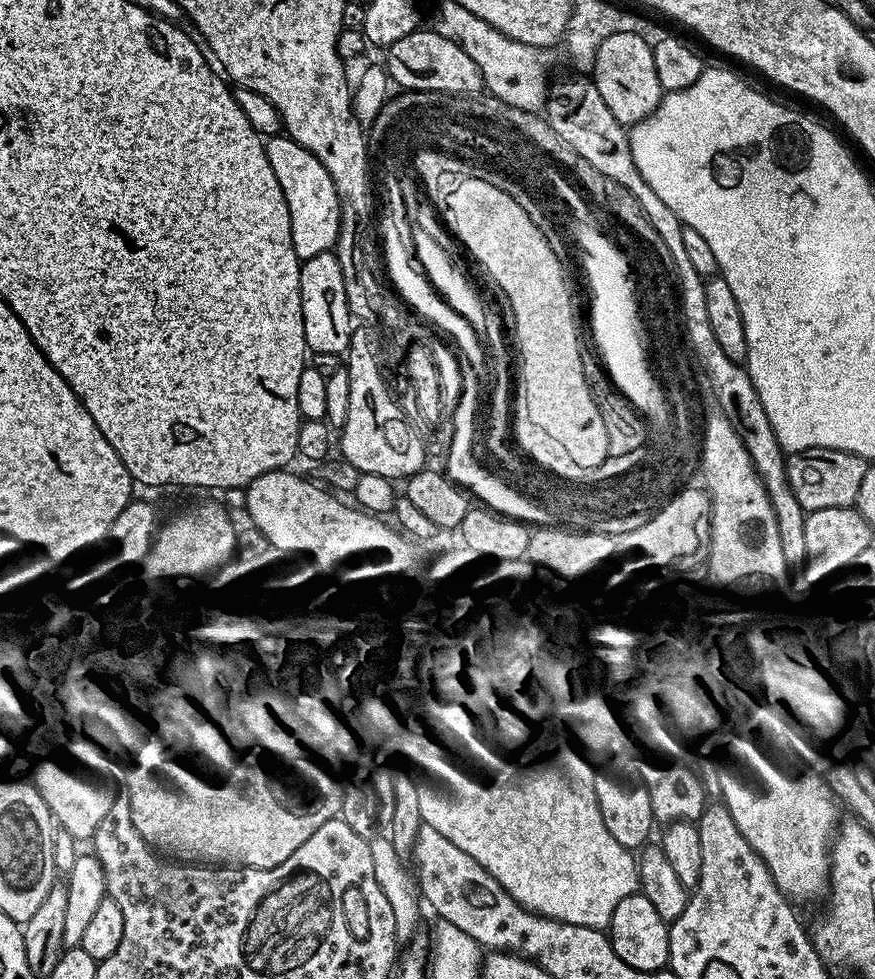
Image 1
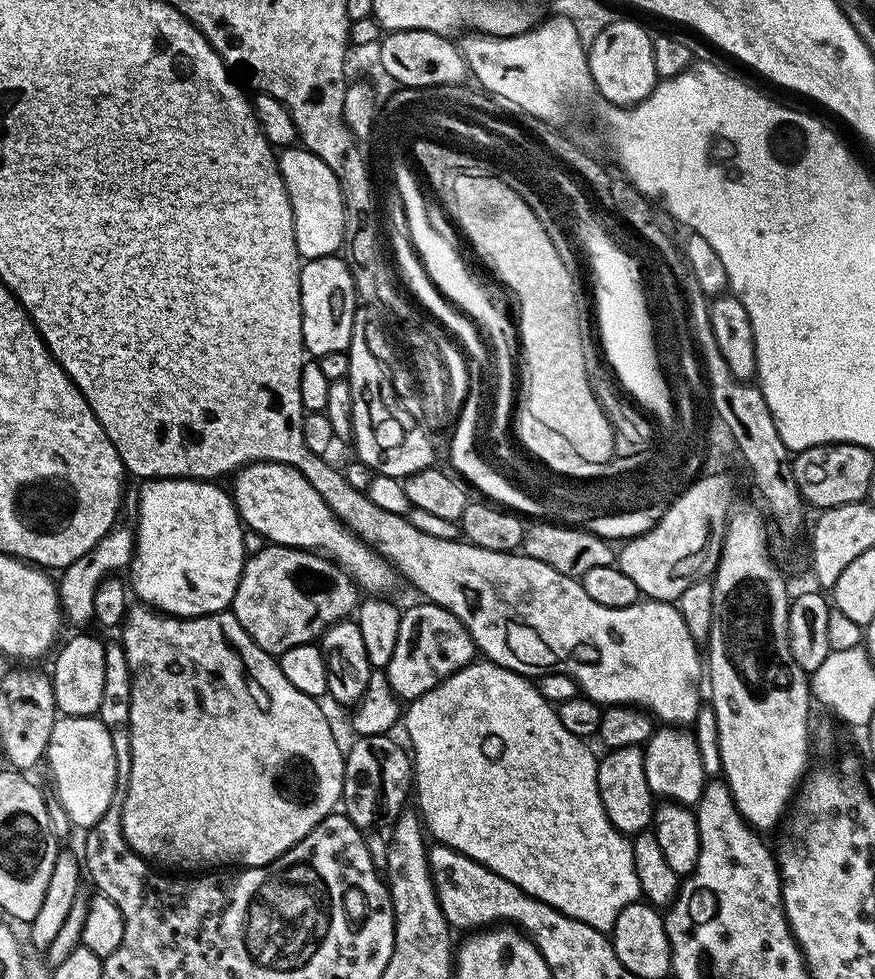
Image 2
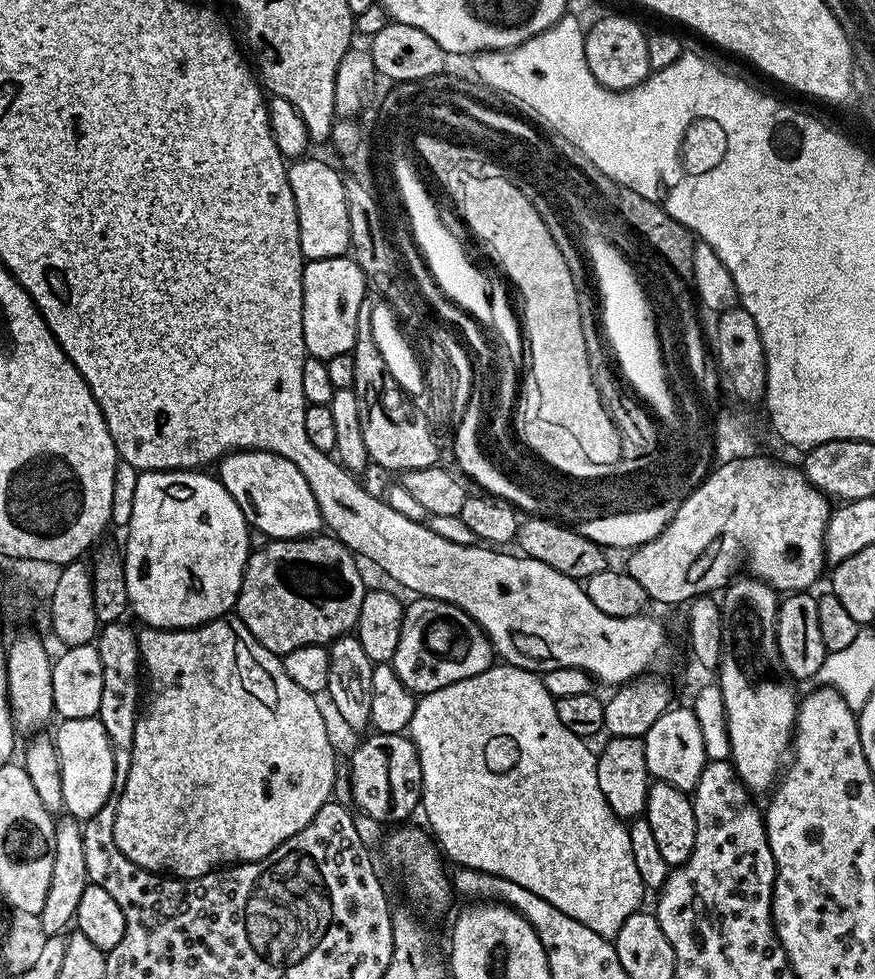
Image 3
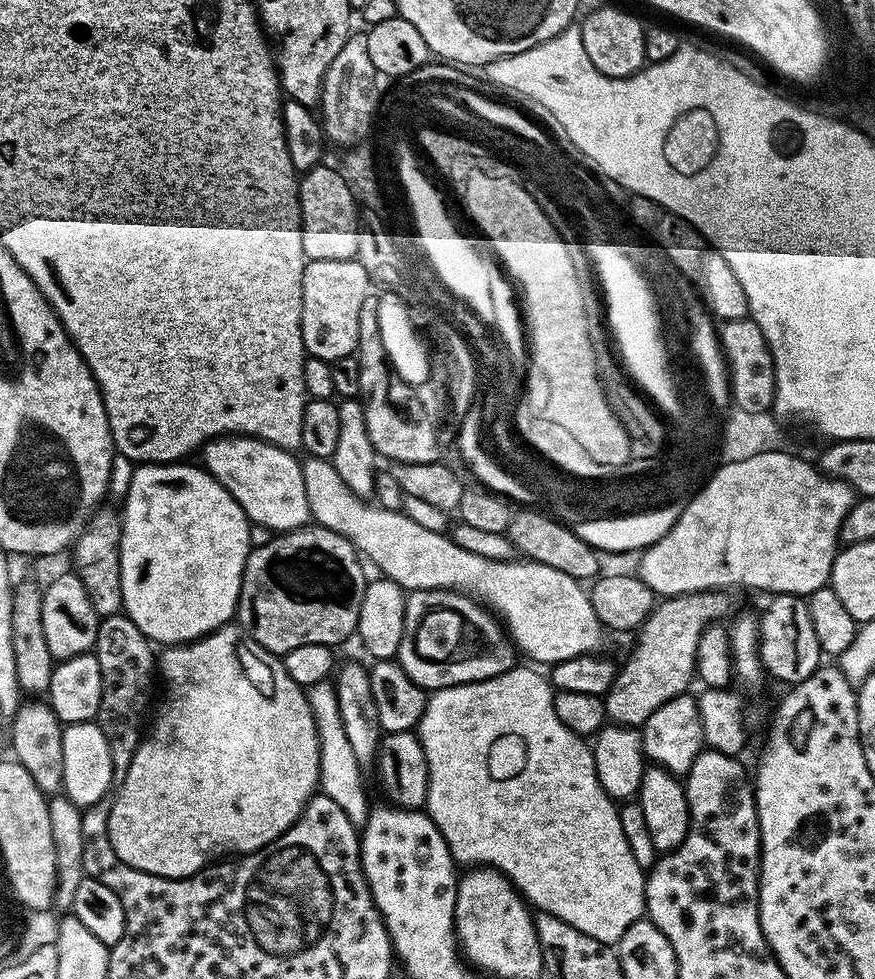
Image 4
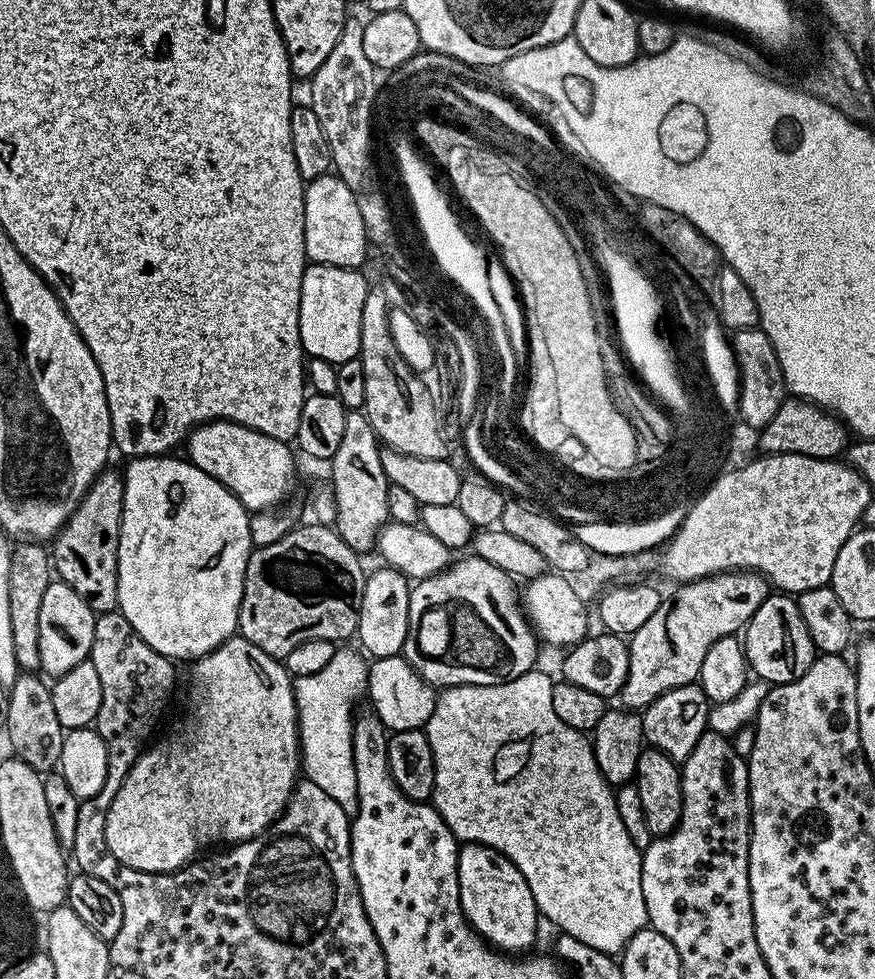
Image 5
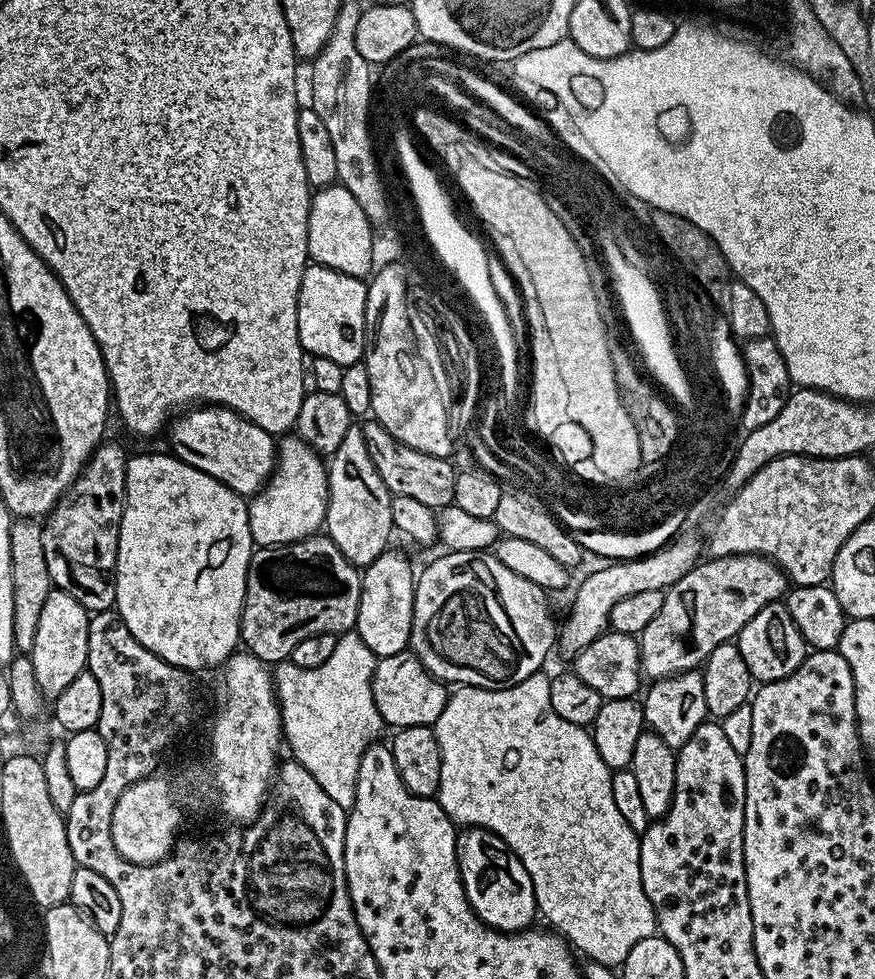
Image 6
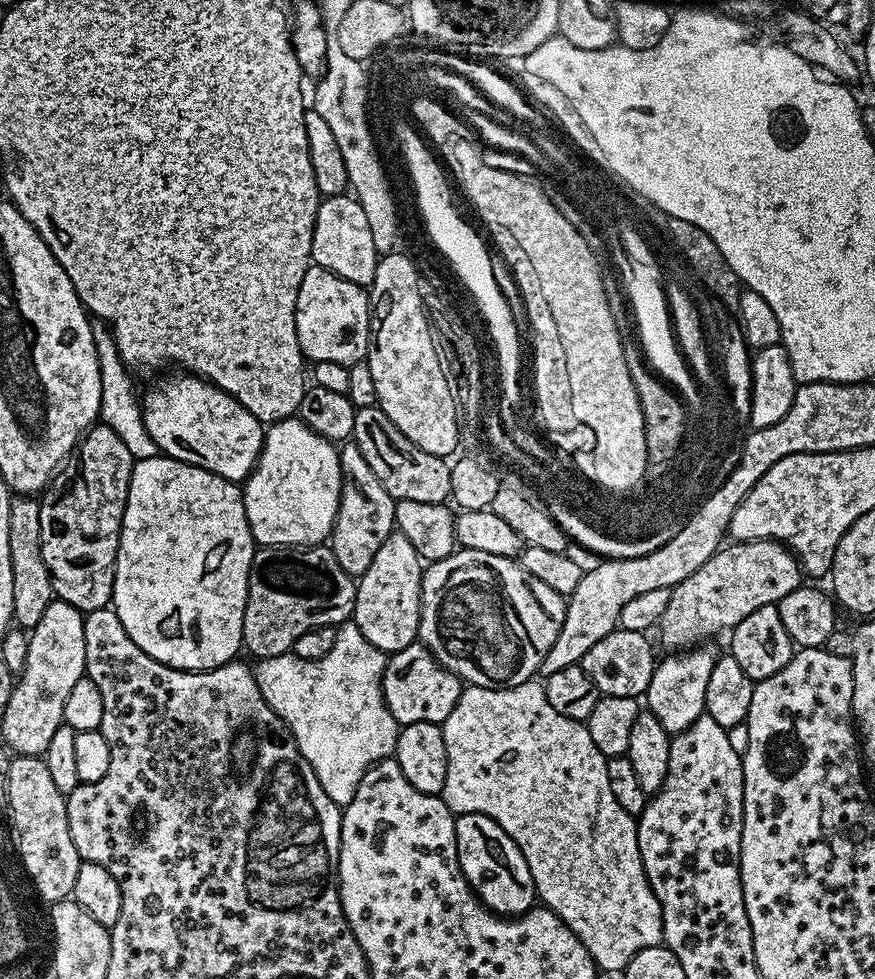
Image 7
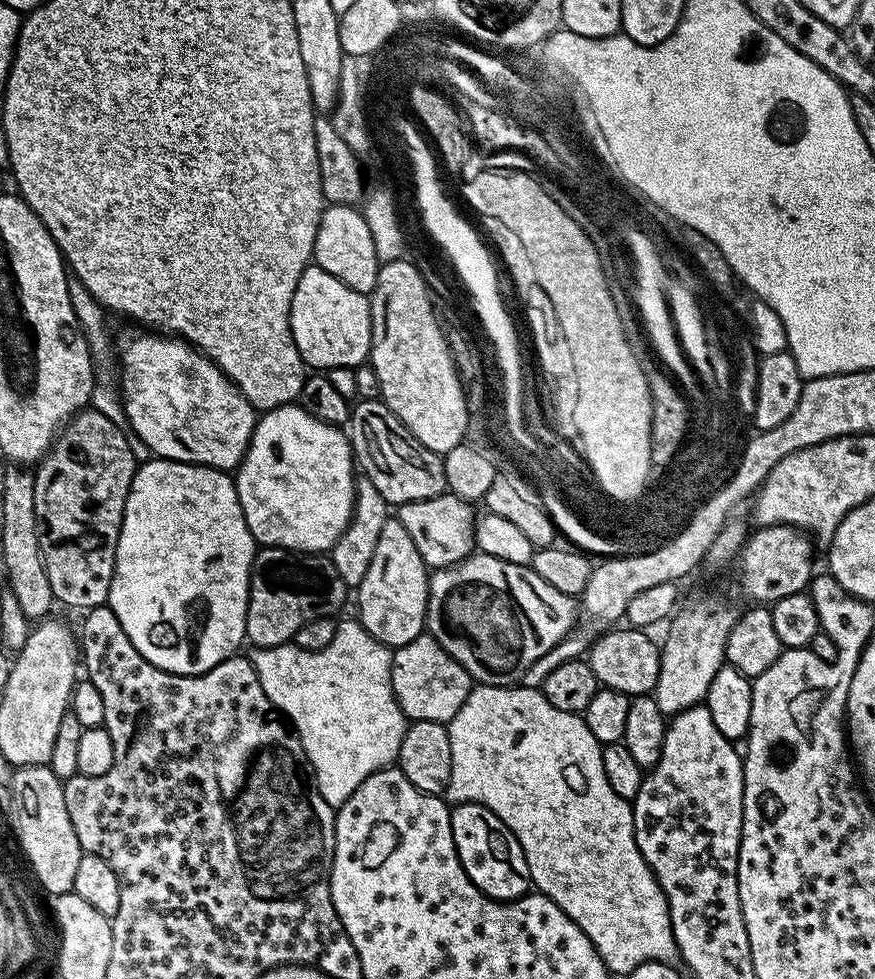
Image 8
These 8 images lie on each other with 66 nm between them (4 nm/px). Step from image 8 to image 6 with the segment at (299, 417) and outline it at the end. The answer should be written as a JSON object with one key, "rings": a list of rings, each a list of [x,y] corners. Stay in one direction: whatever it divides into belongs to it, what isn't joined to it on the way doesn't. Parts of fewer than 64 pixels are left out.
{"rings":[[[288,434],[279,441],[276,466],[267,484],[251,497],[248,504],[248,521],[253,545],[273,548],[275,544],[289,544],[317,535],[324,528],[328,509],[328,469],[320,453],[295,434]]]}

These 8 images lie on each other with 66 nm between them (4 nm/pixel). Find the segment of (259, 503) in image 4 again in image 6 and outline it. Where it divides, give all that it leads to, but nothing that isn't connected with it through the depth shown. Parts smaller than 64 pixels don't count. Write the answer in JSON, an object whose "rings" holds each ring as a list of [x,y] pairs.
{"rings":[[[196,406],[171,421],[171,455],[210,474],[240,496],[251,498],[268,483],[276,466],[277,441],[252,420],[239,416],[233,408]]]}

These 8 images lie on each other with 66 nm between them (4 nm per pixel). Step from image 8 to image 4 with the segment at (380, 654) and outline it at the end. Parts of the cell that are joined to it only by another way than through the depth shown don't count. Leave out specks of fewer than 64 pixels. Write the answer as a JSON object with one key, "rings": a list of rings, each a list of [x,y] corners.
{"rings":[[[331,683],[311,685],[307,693],[308,704],[312,707],[312,717],[316,723],[316,733],[320,739],[320,782],[319,791],[323,795],[334,798],[334,803],[350,818],[350,822],[358,830],[363,829],[368,820],[370,803],[368,792],[364,789],[364,776],[358,758],[354,758],[354,750],[350,750],[350,738],[346,738],[346,730],[342,726],[342,718],[338,714],[336,690]]]}

